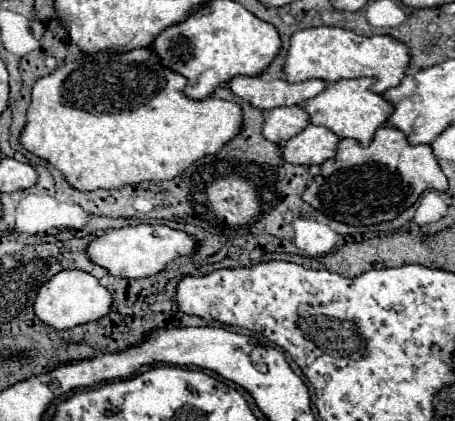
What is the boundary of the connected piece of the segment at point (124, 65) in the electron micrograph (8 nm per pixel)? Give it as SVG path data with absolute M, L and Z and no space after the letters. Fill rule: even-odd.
M141 47L141 49L133 49L127 53L95 53L95 55L85 55L83 59L71 61L59 69L55 69L51 75L41 77L35 87L33 87L33 97L31 97L31 105L27 111L27 125L23 129L21 135L21 145L35 153L37 157L49 161L55 169L59 169L65 179L79 191L95 191L95 189L119 189L123 185L129 183L143 183L143 181L167 181L167 179L175 179L177 175L181 175L193 161L205 157L205 155L215 155L221 151L221 147L225 143L229 143L231 139L235 139L241 133L241 125L243 125L243 113L241 107L233 101L225 101L225 99L217 99L217 97L207 97L203 101L195 101L189 99L183 89L187 85L187 79L175 71L171 71L169 67L165 67L161 63L161 59L157 57L153 47Z

